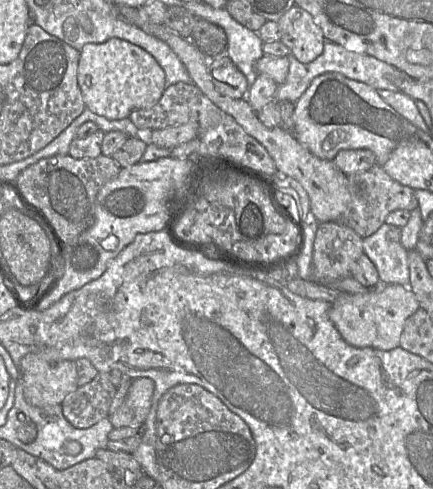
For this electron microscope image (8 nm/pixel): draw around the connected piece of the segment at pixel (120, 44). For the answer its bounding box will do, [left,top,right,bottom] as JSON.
[77,38,165,120]

